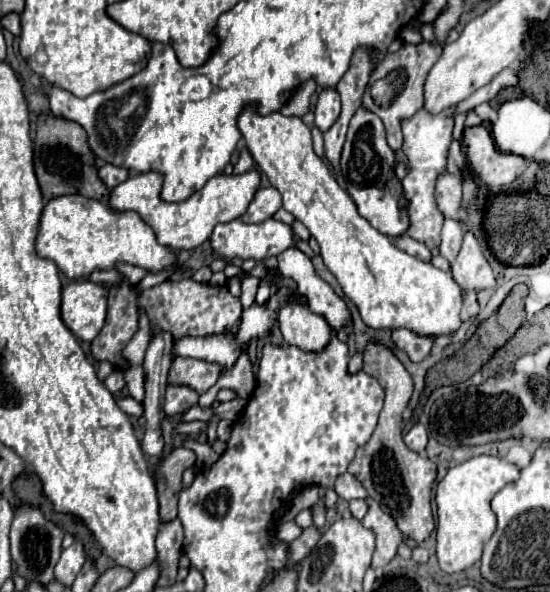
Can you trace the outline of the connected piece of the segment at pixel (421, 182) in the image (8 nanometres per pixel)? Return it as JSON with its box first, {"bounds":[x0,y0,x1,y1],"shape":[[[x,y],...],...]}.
{"bounds":[403,108,453,248],"shape":[[[451,108],[443,110],[441,114],[427,114],[425,110],[419,110],[413,118],[403,122],[403,154],[409,158],[411,172],[403,178],[403,192],[409,200],[407,214],[409,214],[409,232],[407,236],[423,242],[427,248],[435,248],[441,242],[441,226],[443,226],[443,214],[439,212],[435,204],[435,178],[443,174],[447,168],[447,150],[451,144],[451,130],[453,120],[449,118]]]}

